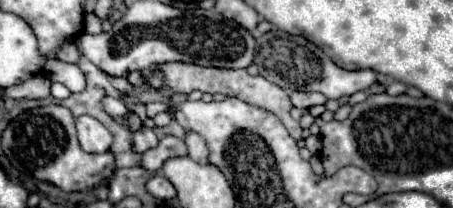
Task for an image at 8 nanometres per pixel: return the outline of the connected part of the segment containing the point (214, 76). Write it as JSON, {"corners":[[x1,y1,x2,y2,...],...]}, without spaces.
{"corners":[[164,63,164,65,152,67,152,69,162,69,166,85,176,93,188,95,194,89,200,89,202,93,222,93,222,95,228,95,228,97,238,97,238,99,242,99,242,101,246,101,254,107,266,109,266,111,278,115,284,123,292,121,290,119,292,103,290,103,288,93,282,87,264,79,262,75,256,75,256,77,248,75,246,69,216,69,216,67,200,67,200,65,192,65,192,63]]}

